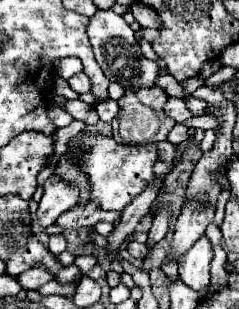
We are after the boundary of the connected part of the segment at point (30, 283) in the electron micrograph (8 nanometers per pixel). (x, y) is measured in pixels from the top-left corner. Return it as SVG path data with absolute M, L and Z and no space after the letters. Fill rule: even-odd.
M30 269L16 279L22 289L38 289L40 285L50 281L50 273L46 269Z

